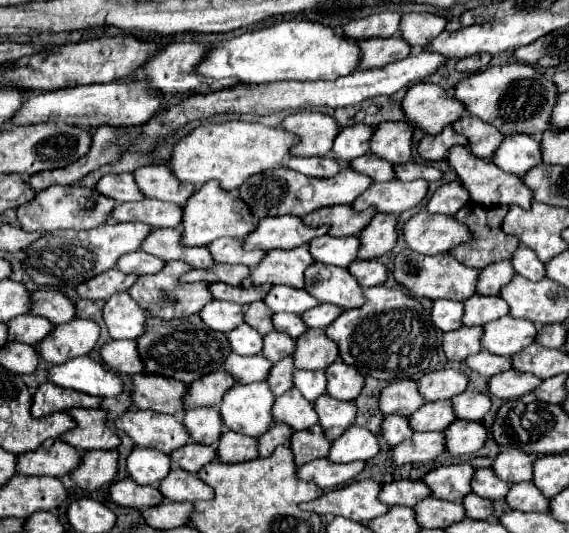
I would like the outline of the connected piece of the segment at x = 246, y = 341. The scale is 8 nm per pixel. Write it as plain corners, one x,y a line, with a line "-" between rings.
240,323
240,327
232,329
228,333
228,341
230,341
230,349
240,351
236,355
256,355
262,351
262,335
258,335
250,325

